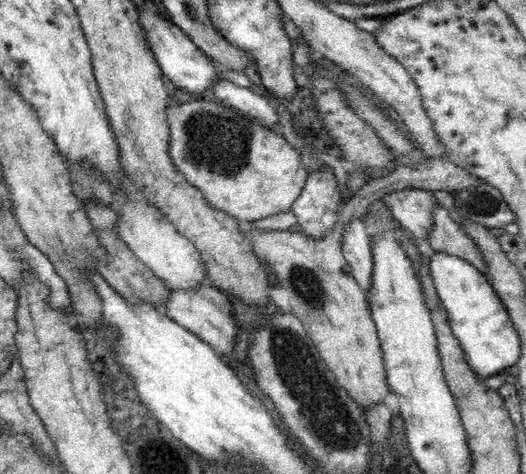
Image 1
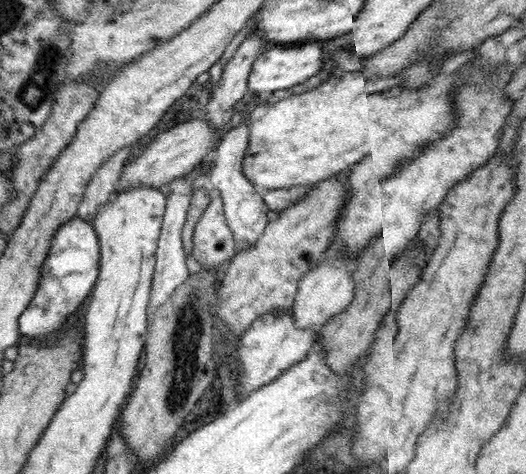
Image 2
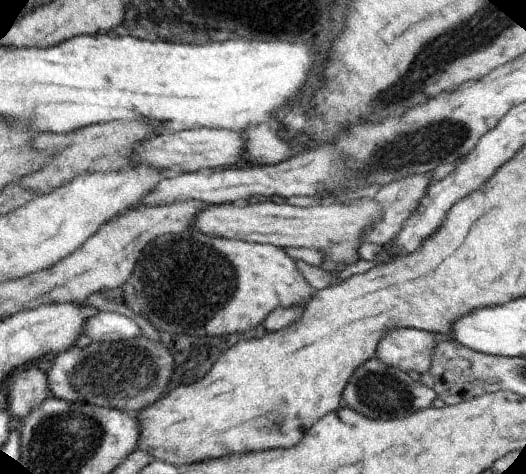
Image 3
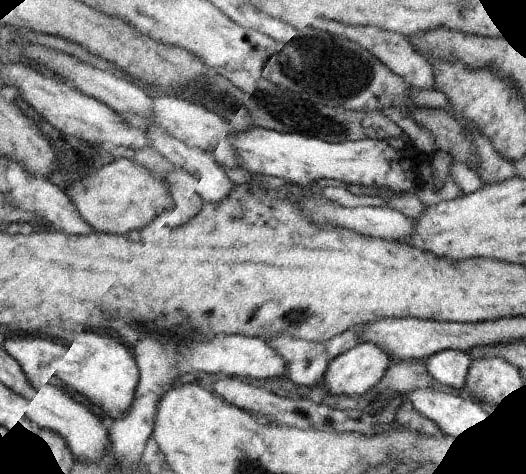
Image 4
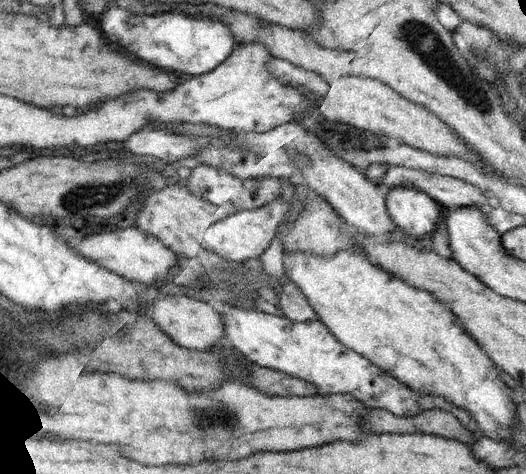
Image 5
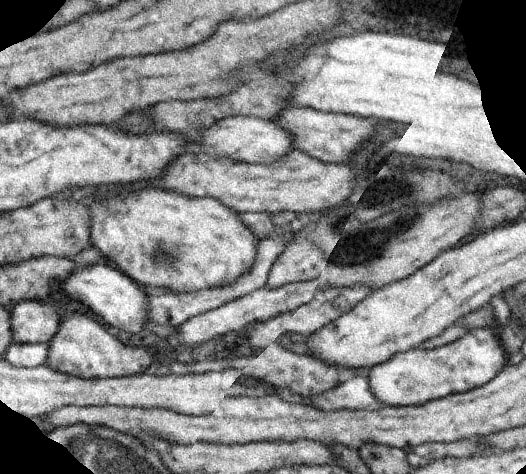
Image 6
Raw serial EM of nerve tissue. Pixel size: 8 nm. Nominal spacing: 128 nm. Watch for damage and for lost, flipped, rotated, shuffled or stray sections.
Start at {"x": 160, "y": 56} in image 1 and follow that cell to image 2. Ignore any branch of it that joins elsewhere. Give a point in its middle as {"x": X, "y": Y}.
{"x": 277, "y": 70}

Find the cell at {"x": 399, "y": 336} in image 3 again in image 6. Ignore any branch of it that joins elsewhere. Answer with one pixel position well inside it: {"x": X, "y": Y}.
{"x": 304, "y": 375}

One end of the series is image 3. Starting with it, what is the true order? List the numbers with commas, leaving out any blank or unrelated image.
3, 1, 6, 2, 5, 4

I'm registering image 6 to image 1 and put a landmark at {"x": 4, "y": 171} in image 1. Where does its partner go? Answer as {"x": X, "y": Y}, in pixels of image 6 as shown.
{"x": 40, "y": 80}

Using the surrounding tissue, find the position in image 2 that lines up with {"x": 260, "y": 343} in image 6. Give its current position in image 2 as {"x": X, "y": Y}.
{"x": 171, "y": 143}

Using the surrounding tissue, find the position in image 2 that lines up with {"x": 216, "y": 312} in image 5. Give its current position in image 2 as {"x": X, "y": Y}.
{"x": 309, "y": 281}

